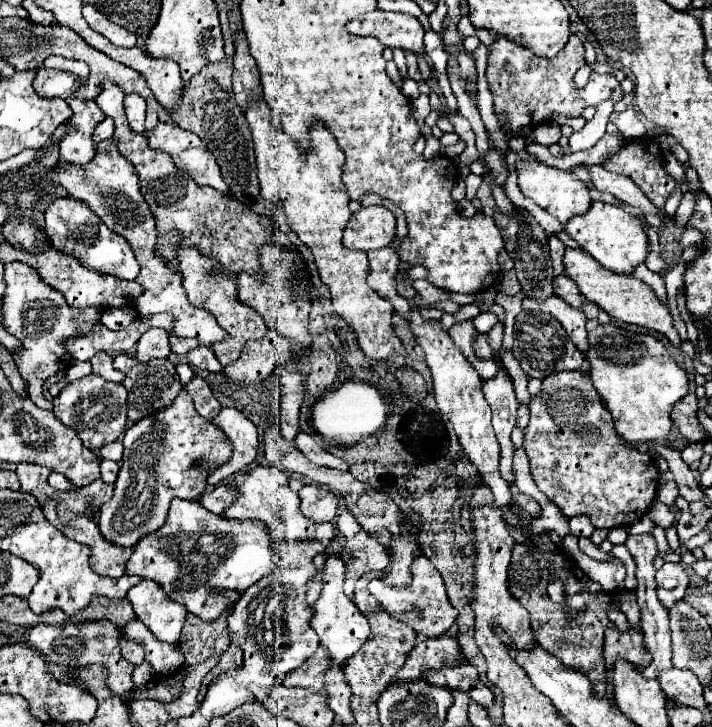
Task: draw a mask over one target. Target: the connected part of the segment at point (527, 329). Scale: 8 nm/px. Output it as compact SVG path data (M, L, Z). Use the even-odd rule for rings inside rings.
M521 311L515 319L513 355L529 377L539 379L559 371L581 371L585 361L583 353L579 353L579 349L571 345L571 339L567 337L567 333L563 333L563 327L557 321L551 321L551 317L547 317L545 313L529 313L529 311Z

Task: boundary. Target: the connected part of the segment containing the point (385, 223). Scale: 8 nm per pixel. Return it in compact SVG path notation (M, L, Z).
M381 205L361 207L359 211L355 211L343 233L343 245L347 245L347 249L361 251L381 249L389 245L393 239L395 215Z

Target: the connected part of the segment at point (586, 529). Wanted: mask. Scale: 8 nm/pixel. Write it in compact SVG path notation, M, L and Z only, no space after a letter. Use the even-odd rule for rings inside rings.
M577 515L577 517L569 519L569 525L571 525L571 533L577 535L577 537L591 537L591 533L595 531L595 527L583 515Z

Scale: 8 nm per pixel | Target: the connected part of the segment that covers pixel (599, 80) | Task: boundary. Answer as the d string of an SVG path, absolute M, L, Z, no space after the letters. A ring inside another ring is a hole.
M577 33L569 35L567 45L555 57L537 57L531 49L497 35L493 45L489 47L489 63L487 63L487 83L495 101L495 115L503 115L505 123L501 131L513 137L525 137L533 131L535 125L549 123L557 115L561 117L581 117L583 109L588 106L597 107L600 103L612 100L617 103L623 97L619 81L613 75L591 73L589 85L585 89L573 87L573 75L583 65L583 45Z

